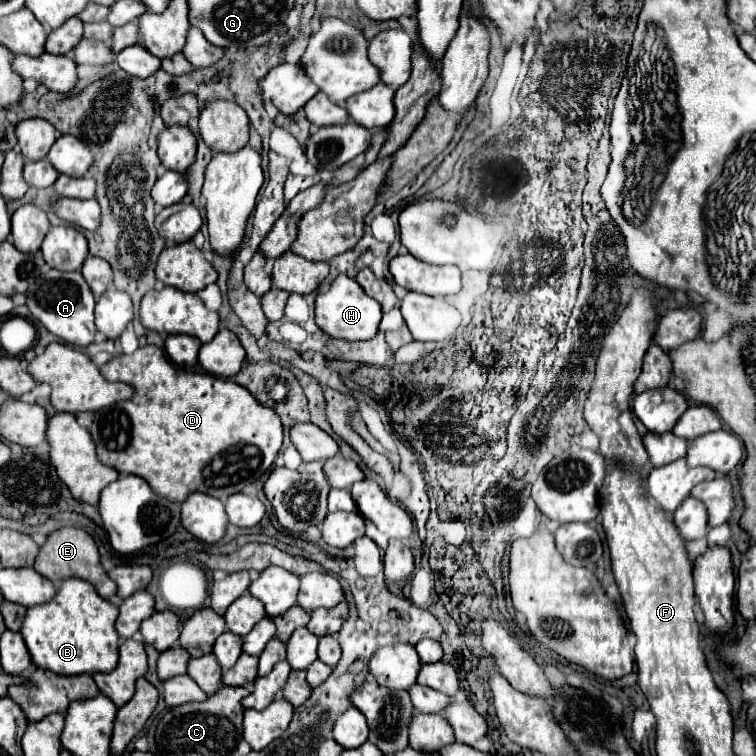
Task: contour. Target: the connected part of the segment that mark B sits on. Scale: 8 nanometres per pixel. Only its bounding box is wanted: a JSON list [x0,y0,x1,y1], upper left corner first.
[20,578,118,676]

